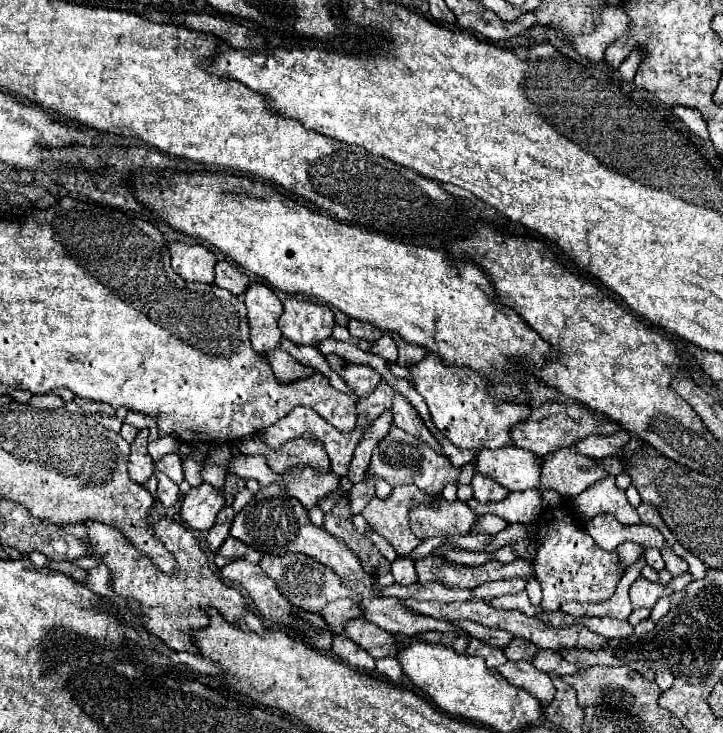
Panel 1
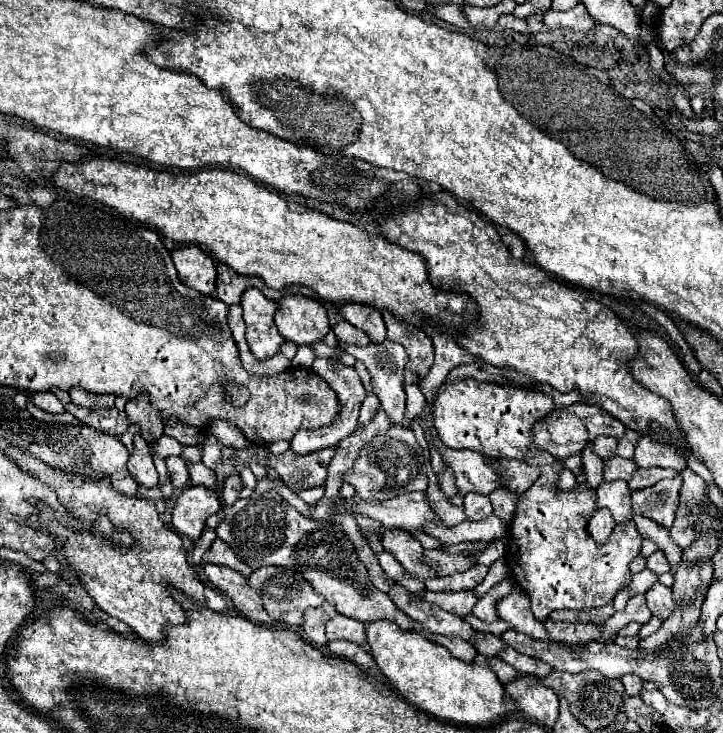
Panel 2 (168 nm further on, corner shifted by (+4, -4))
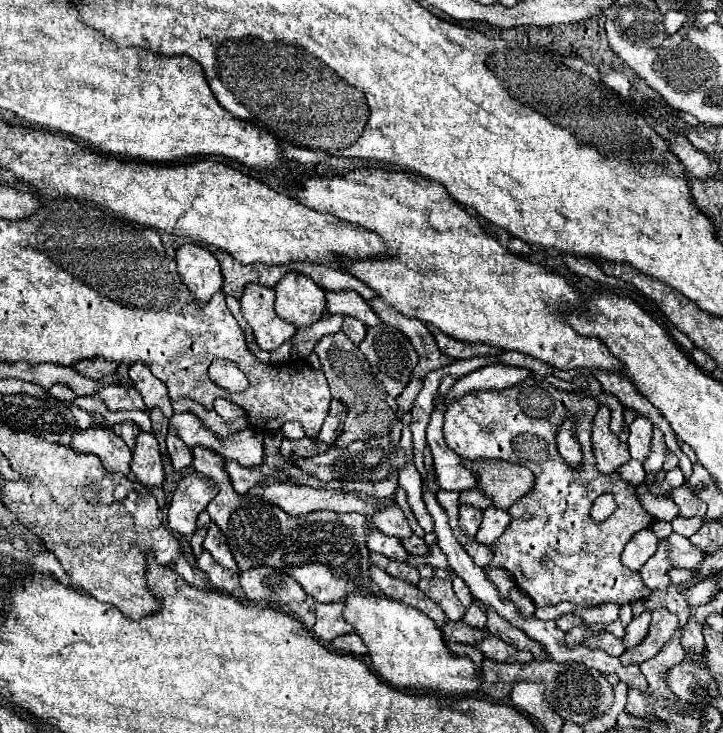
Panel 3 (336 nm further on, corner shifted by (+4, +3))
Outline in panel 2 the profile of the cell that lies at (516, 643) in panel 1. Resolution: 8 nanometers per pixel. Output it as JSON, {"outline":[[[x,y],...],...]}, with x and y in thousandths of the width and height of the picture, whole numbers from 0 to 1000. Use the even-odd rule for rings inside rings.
{"outline":[[[661,862],[661,865],[650,873],[650,879],[656,879],[656,884],[658,884],[664,892],[669,892],[669,895],[686,895],[689,889],[694,889],[694,887],[703,884],[703,879],[700,879],[692,868],[667,865],[667,862]]]}

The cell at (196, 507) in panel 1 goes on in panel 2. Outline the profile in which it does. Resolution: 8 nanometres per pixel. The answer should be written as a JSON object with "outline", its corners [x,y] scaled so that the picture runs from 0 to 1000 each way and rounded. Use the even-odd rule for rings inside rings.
{"outline":[[[263,663],[249,674],[238,696],[238,718],[243,726],[274,737],[285,707],[299,701],[304,693],[307,688],[296,668],[282,663]]]}

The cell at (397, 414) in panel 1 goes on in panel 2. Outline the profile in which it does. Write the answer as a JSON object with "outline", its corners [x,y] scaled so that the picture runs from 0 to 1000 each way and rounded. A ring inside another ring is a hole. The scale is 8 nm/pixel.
{"outline":[[[467,467],[467,475],[487,483],[490,488],[501,491],[515,513],[515,527],[517,527],[517,538],[526,543],[526,551],[528,557],[537,562],[537,570],[539,576],[550,578],[550,581],[559,581],[559,584],[567,584],[570,581],[570,573],[562,573],[562,538],[556,532],[559,527],[559,497],[562,497],[562,480],[553,469],[548,467],[526,467],[526,469],[517,469],[512,467],[509,472],[490,472],[490,469],[473,469]]]}

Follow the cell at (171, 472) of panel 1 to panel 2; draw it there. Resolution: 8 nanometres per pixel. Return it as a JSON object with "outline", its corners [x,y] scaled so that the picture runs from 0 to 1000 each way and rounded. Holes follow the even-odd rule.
{"outline":[[[235,622],[235,625],[230,625],[230,636],[232,636],[238,663],[243,668],[254,666],[260,660],[260,638],[257,638],[254,628],[249,622]]]}

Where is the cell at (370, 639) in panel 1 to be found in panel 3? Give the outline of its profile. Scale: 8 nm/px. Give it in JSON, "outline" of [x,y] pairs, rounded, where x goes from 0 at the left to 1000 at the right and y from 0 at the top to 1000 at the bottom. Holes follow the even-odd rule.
{"outline":[[[437,823],[437,853],[434,866],[456,877],[467,866],[487,864],[490,858],[473,842],[473,823]]]}

